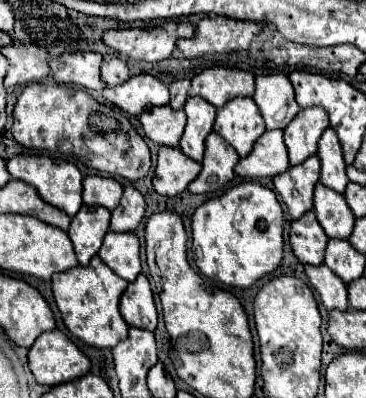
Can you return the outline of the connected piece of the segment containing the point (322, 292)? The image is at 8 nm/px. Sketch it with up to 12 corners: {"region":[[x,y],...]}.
{"region":[[306,265],[306,277],[326,309],[348,309],[346,283],[326,265]]}

